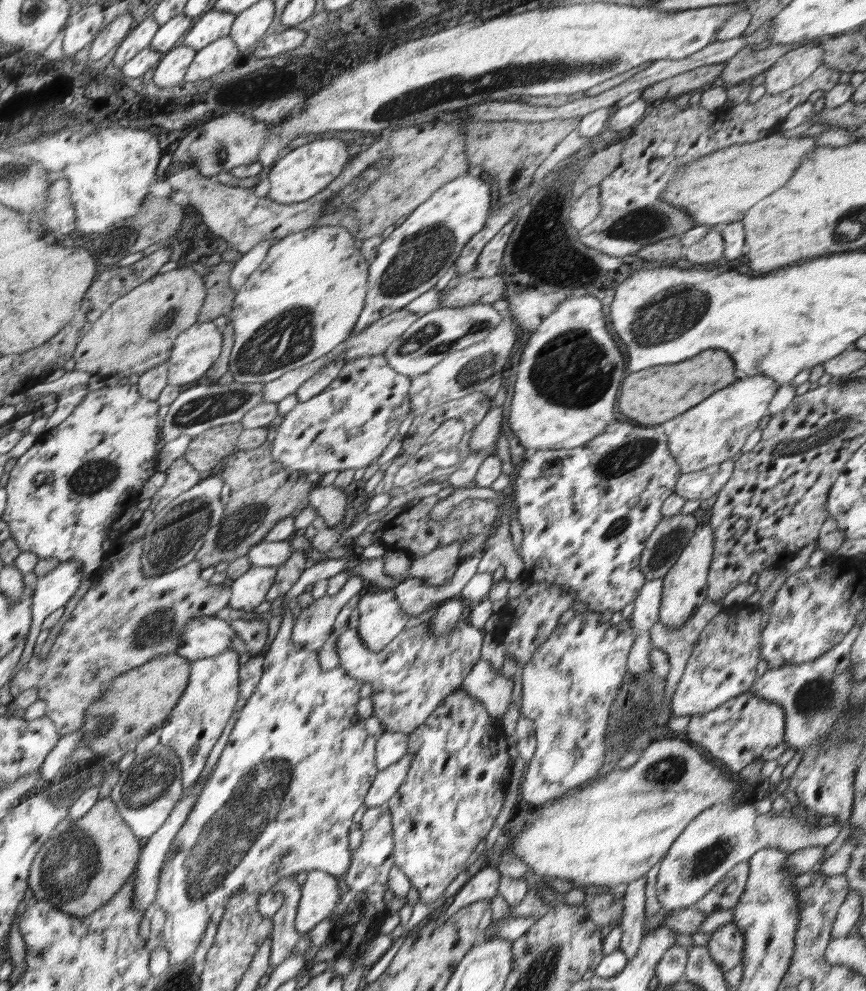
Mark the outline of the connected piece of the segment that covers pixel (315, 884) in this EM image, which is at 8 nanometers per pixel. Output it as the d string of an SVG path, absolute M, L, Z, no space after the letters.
M320 869L307 871L295 918L296 932L304 934L312 930L335 909L338 899L336 876Z

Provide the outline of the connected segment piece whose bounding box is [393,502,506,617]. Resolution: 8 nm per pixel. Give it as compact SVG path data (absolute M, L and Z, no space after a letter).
M502 502L498 509L495 522L492 523L484 543L476 550L474 556L463 560L457 565L454 576L449 579L448 584L430 586L424 578L410 578L397 583L393 590L396 595L396 600L400 603L404 612L415 617L424 611L428 611L432 606L436 606L460 594L460 591L466 586L466 583L477 572L478 563L482 559L482 556L484 556L488 541L494 536L498 527L500 527L500 519L504 509L506 509L505 503Z

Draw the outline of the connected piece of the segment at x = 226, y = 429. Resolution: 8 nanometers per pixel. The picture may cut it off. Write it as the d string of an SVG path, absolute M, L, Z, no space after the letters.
M239 422L223 424L193 436L186 452L185 461L204 475L224 458L235 451L236 441L244 430Z

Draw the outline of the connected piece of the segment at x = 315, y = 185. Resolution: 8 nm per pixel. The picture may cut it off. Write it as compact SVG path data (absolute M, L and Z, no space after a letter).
M316 138L311 143L292 149L290 153L271 166L268 180L270 188L267 197L280 204L302 202L312 198L321 190L324 190L340 173L344 173L344 167L351 162L348 156L348 144L336 138Z

